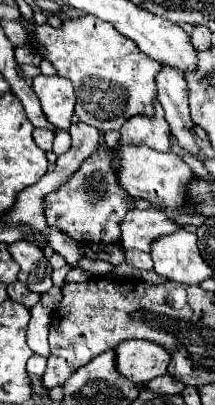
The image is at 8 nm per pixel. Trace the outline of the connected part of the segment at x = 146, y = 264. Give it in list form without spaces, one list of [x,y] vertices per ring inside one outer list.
[[[128,250],[126,252],[126,264],[140,268],[140,270],[152,270],[154,268],[151,256],[148,256],[146,252],[140,252],[140,250]]]

